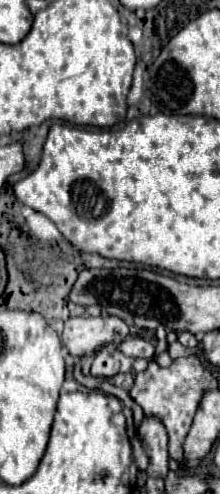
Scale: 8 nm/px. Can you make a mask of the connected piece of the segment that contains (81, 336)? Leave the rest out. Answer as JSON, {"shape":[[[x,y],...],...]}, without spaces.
{"shape":[[[70,317],[64,323],[62,341],[70,355],[86,357],[98,345],[122,343],[128,333],[128,325],[118,317]]]}

